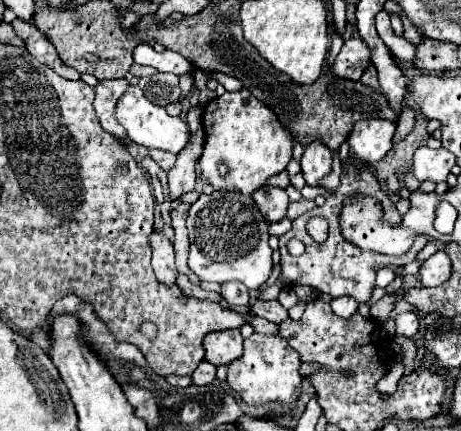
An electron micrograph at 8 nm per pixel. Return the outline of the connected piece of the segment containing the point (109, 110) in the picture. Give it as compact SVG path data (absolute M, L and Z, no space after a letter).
M109 80L109 82L99 82L95 86L97 96L95 96L95 112L99 116L101 126L113 134L115 138L119 138L121 142L127 142L127 132L125 128L117 122L115 118L115 104L117 100L123 96L123 92L127 90L129 82L127 80Z

